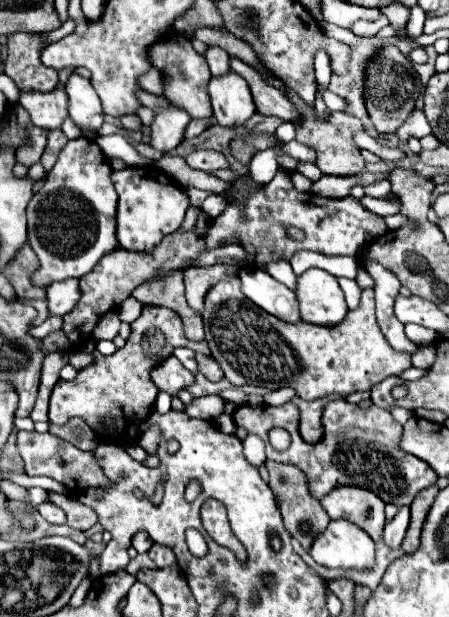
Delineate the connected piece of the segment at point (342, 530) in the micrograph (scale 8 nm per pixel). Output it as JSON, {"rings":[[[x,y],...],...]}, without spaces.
{"rings":[[[334,520],[328,524],[326,532],[314,540],[310,556],[326,568],[352,568],[352,570],[370,570],[374,566],[374,540],[358,526],[348,524],[348,520]]]}

